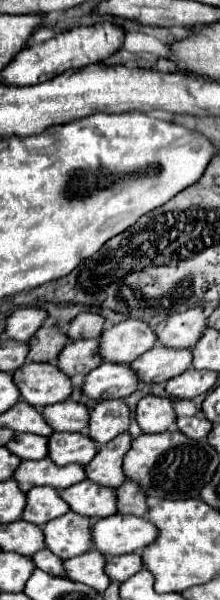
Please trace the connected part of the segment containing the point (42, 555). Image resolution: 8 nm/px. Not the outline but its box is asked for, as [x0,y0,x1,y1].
[31,548,65,576]

